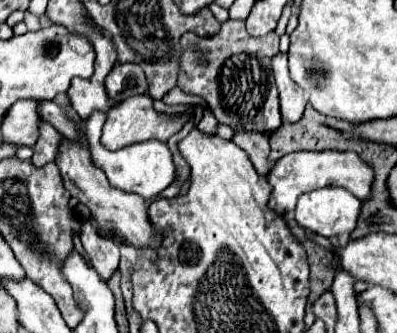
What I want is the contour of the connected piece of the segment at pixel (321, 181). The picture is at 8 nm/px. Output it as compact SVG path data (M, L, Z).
M352 151L288 153L270 169L266 179L274 189L270 207L276 209L278 213L294 211L300 195L314 191L314 189L322 189L322 187L344 187L352 195L356 195L360 201L364 201L364 199L368 199L368 195L372 195L372 167L368 167L368 163L364 163L364 159L360 159Z

